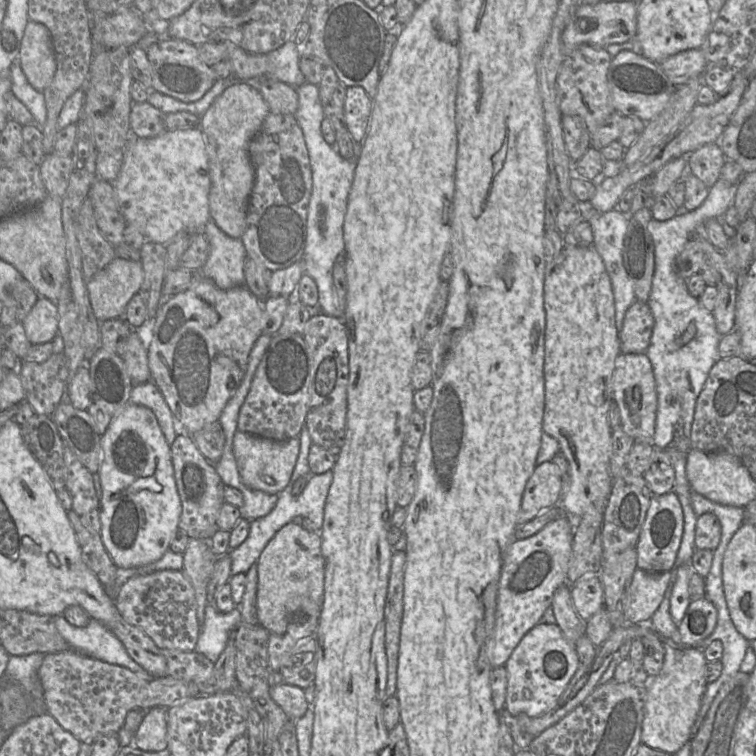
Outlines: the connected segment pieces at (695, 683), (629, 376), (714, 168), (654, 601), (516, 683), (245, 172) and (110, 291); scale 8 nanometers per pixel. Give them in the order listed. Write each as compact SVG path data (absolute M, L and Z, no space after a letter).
M668 638L660 639L665 649L664 662L660 673L656 677L649 677L651 679L647 683L641 743L674 755L690 741L691 728L699 713L708 684L707 661L700 649L677 644Z
M620 353L615 360L612 385L613 401L619 407L620 425L624 432L634 438L635 443L648 443L653 446L657 392L652 365L646 353Z
M710 143L687 156L684 174L694 174L707 187L711 188L721 177L726 162L725 155L718 143Z
M637 568L630 585L626 623L650 623L664 598L670 579L671 572L646 572Z
M538 623L520 640L505 663L507 671L507 694L505 709L512 716L538 717L554 708L568 683L579 667L579 659L574 644L563 635L555 624Z
M235 82L215 99L200 117L200 129L206 140L211 187L210 219L227 236L241 238L246 228L250 194L255 181L249 145L270 113L255 82Z
M115 257L103 270L87 280L87 290L97 320L124 316L127 304L144 281L141 261Z

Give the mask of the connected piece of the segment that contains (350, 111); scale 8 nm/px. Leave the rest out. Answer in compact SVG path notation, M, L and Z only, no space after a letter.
M346 87L345 122L349 134L357 144L361 144L367 134L372 105L373 100L362 87Z

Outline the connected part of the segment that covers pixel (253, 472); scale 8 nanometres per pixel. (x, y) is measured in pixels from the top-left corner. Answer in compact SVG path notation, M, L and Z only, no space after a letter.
M237 430L233 438L233 453L245 486L253 490L278 495L288 485L300 450L299 437L285 441L262 438Z

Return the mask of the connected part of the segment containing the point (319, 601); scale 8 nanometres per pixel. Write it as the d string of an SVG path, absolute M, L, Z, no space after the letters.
M294 522L279 529L267 543L257 560L257 619L269 633L282 635L294 613L304 613L310 619L319 620L324 600L325 561L321 552L321 537L318 532L309 532Z

